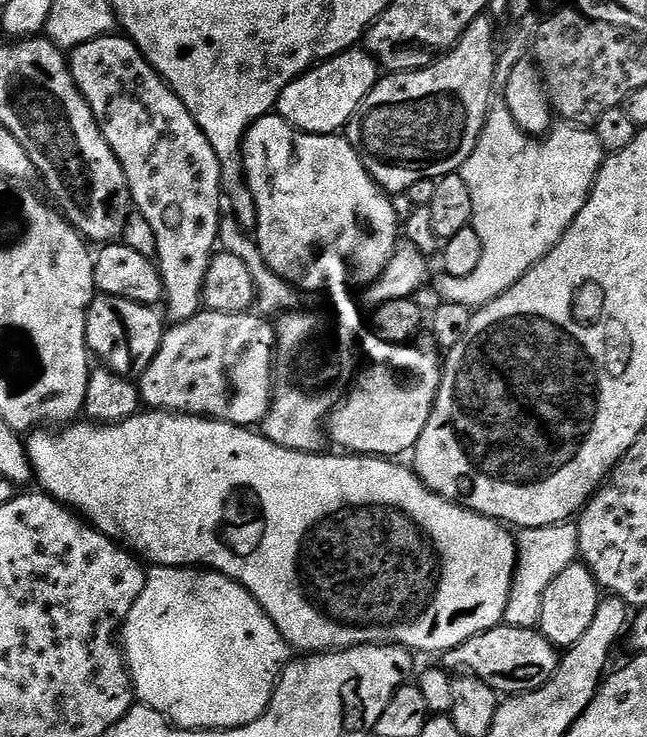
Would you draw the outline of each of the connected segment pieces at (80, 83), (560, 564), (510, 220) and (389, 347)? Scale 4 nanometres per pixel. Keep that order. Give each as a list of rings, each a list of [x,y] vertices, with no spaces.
[[[99,36],[71,49],[68,70],[72,73],[78,90],[86,98],[110,150],[114,150],[126,174],[128,192],[132,196],[135,211],[144,216],[154,230],[154,260],[164,280],[163,303],[168,304],[167,319],[179,322],[194,318],[202,308],[204,279],[218,248],[222,217],[221,170],[218,154],[214,154],[214,146],[206,142],[206,134],[202,134],[198,122],[194,122],[190,110],[186,110],[178,94],[157,74],[154,66],[150,66],[138,46],[127,36]]]
[[[565,522],[541,528],[522,528],[516,536],[516,572],[512,575],[510,598],[506,602],[503,623],[510,628],[536,628],[540,623],[542,598],[546,586],[566,570],[566,566],[577,563],[580,555],[576,524]]]
[[[503,98],[493,99],[492,106],[488,109],[488,117],[484,123],[482,134],[478,138],[478,142],[475,144],[470,158],[466,158],[466,162],[460,167],[458,173],[466,182],[466,190],[470,190],[472,214],[470,227],[478,234],[478,238],[482,238],[482,259],[478,261],[478,270],[474,270],[474,274],[466,274],[466,278],[441,275],[439,277],[440,281],[435,281],[434,287],[438,294],[441,295],[443,303],[457,304],[458,306],[466,306],[473,310],[479,310],[485,304],[494,302],[494,298],[498,298],[506,290],[510,290],[510,286],[518,283],[543,256],[550,254],[550,250],[554,250],[554,246],[564,237],[568,227],[576,221],[578,214],[586,206],[589,196],[592,195],[592,183],[596,180],[596,175],[600,172],[600,167],[604,165],[605,159],[606,153],[604,147],[602,146],[602,142],[598,142],[595,131],[589,130],[584,126],[561,123],[559,126],[553,127],[543,138],[533,138],[516,124],[514,118],[511,117],[510,110],[507,108],[507,102]]]
[[[372,338],[368,344],[369,364],[355,377],[354,383],[346,393],[346,399],[332,411],[326,421],[326,436],[337,444],[337,449],[347,450],[362,456],[381,458],[400,458],[403,452],[411,453],[416,447],[422,430],[432,413],[436,392],[440,389],[441,357],[435,351],[412,348],[411,343],[391,344],[379,338]]]

